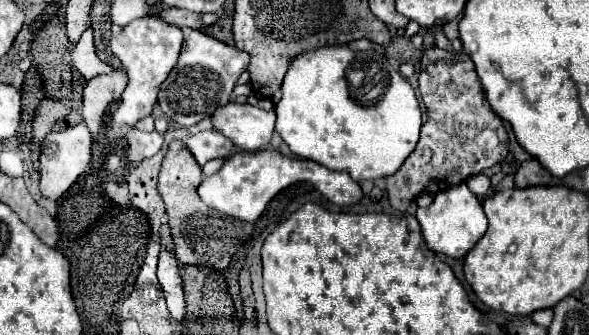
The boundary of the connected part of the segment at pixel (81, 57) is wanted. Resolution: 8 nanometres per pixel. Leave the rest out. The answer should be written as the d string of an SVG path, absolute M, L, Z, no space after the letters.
M81 39L75 43L75 49L71 53L73 57L73 65L77 67L77 71L85 77L85 79L91 79L99 73L111 73L113 67L109 67L107 63L103 63L97 53L95 53L95 47L93 43L81 43Z

